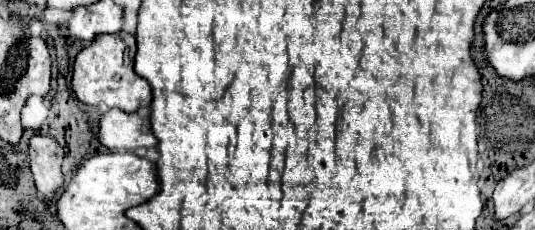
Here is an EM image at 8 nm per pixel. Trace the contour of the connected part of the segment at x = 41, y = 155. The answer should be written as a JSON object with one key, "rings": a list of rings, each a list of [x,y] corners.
{"rings":[[[36,133],[30,141],[30,167],[34,173],[36,189],[42,195],[40,201],[50,205],[56,201],[56,195],[64,183],[62,175],[62,147],[48,135]]]}

